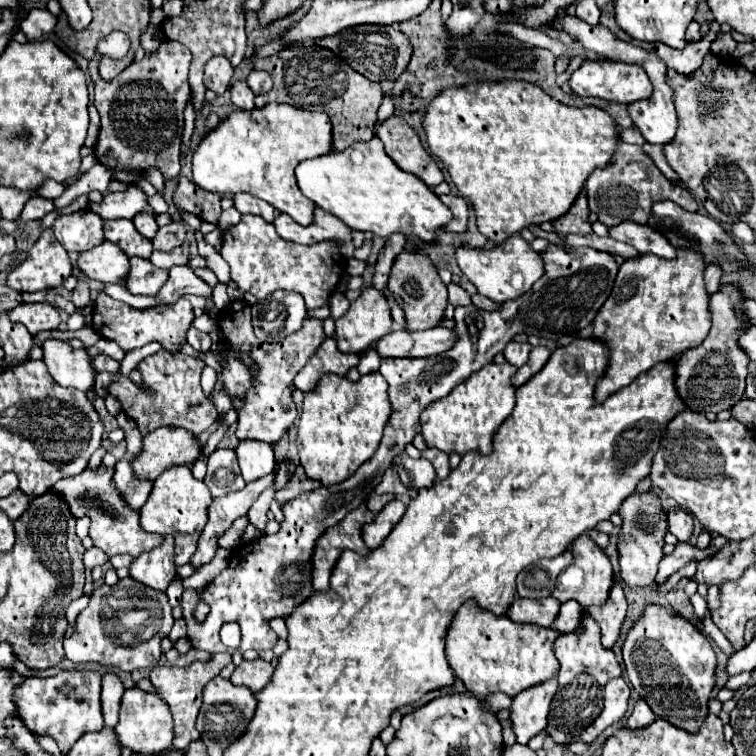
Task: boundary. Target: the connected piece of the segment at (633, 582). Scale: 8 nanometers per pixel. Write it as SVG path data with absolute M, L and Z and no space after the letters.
M653 490L645 494L633 492L623 500L617 512L623 518L623 526L619 530L619 542L617 542L621 578L629 586L649 586L655 582L657 566L659 560L663 558L663 546L665 546L663 538L667 534L667 514L661 508L661 500Z

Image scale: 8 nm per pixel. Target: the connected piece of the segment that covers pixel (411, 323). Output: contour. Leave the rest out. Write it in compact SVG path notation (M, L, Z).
M403 250L391 268L391 278L389 278L387 290L395 298L395 302L401 306L401 310L405 312L405 322L407 322L405 330L409 330L409 332L435 328L435 326L439 326L439 322L445 316L447 286L441 282L437 268L423 254Z

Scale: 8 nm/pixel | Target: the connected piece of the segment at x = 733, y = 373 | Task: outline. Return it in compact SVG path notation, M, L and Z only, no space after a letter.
M725 286L717 294L711 296L711 330L703 344L695 350L687 350L683 356L675 362L675 388L679 398L685 402L685 406L693 412L721 412L729 410L733 402L739 402L745 392L745 378L747 378L747 364L749 358L743 350L737 346L737 338L745 334L747 318L741 316L739 304L743 302L743 296L737 288Z

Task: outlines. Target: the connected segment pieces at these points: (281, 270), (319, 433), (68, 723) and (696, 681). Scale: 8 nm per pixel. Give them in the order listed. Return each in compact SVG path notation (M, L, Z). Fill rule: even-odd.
M243 216L237 226L225 230L221 256L229 264L231 280L241 292L251 292L257 300L265 300L279 288L293 290L303 296L309 310L329 302L329 296L345 272L345 258L339 254L335 242L319 242L311 246L291 244L277 234L273 224L259 216Z
M379 372L361 376L359 382L347 378L339 380L339 376L323 376L319 392L307 392L303 400L303 414L297 430L299 464L307 478L321 482L321 486L333 486L353 476L357 468L375 454L389 410L387 382Z
M59 672L51 678L25 678L21 684L15 686L13 690L13 704L17 716L23 720L23 724L35 732L37 736L51 736L59 750L67 754L75 740L87 732L103 730L103 714L101 714L101 676L97 672Z
M649 606L625 640L623 660L633 688L659 718L685 732L699 732L709 714L707 702L715 688L717 668L717 658L707 636L681 614Z

